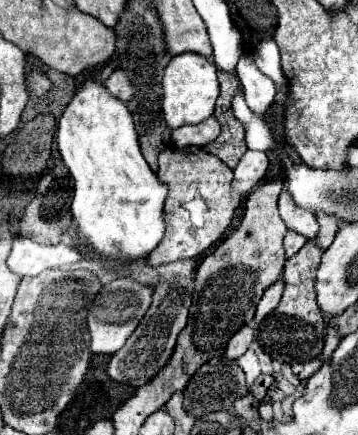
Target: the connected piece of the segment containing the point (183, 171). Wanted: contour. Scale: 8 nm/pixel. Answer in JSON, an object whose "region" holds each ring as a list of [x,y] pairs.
{"region":[[[166,148],[164,152],[160,152],[158,156],[158,180],[162,184],[168,186],[170,194],[166,198],[166,234],[162,238],[162,242],[146,256],[146,262],[150,266],[160,266],[160,264],[168,264],[168,262],[176,262],[176,260],[186,260],[186,258],[194,258],[198,254],[202,254],[204,250],[208,250],[212,244],[218,242],[218,238],[222,238],[222,234],[226,232],[226,228],[232,222],[234,210],[240,204],[240,194],[230,190],[230,180],[232,180],[232,170],[220,160],[214,158],[212,154],[204,152],[202,148]]]}

